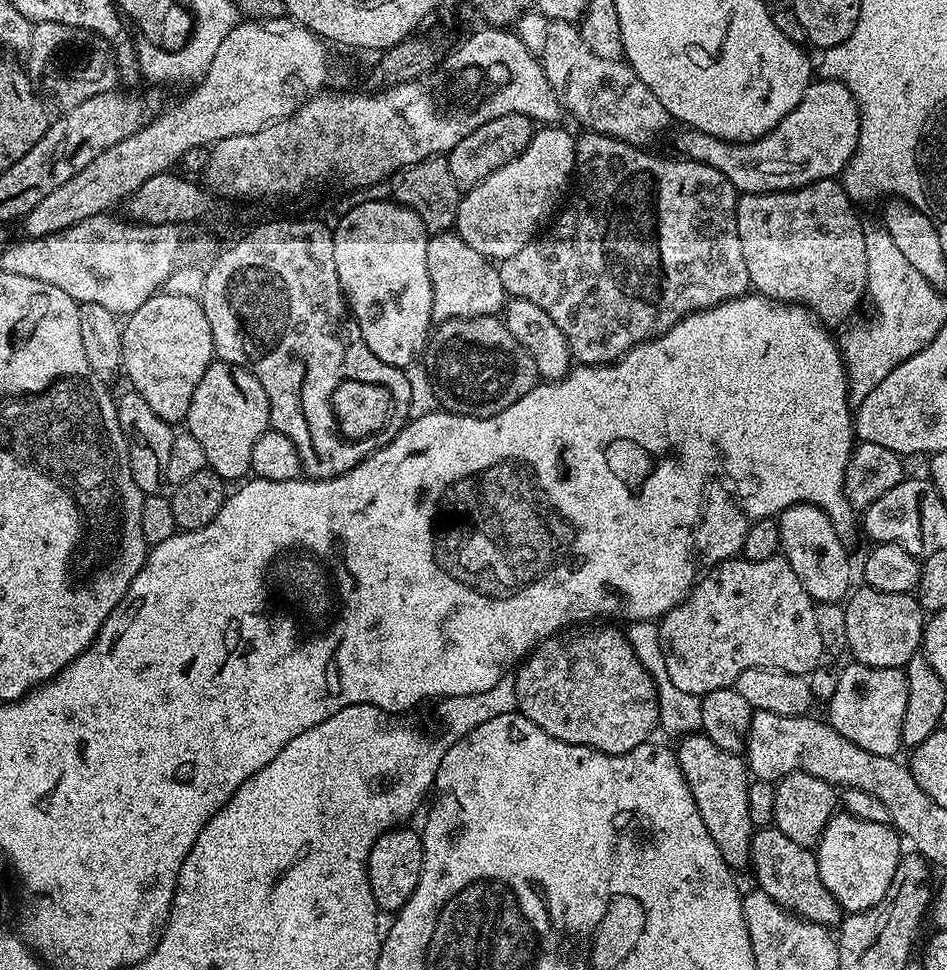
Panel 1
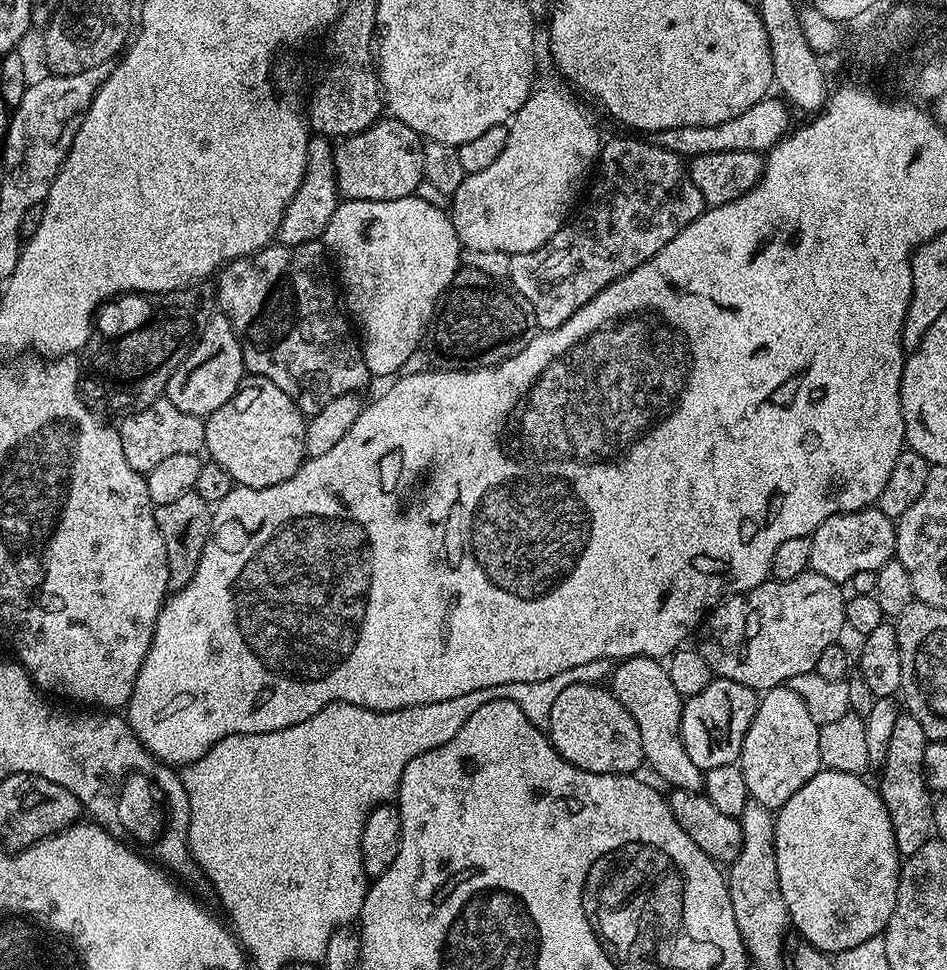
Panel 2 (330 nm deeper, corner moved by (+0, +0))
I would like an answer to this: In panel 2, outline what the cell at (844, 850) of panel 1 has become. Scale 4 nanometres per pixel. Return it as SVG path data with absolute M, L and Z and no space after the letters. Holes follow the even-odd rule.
M822 770L818 774L814 774L814 778L810 778L810 782L806 782L806 786L802 786L802 790L798 790L798 794L794 794L794 798L790 798L790 802L782 805L774 816L776 822L778 886L781 888L782 898L786 902L786 910L789 912L791 927L800 931L799 939L803 943L813 944L813 946L824 953L839 954L850 950L854 946L859 946L861 942L866 942L866 938L874 938L881 935L884 927L890 922L890 914L894 914L894 902L898 894L902 857L894 842L894 830L890 822L890 814L882 802L879 791L873 785L871 788L864 779L863 775L855 776L849 772Z

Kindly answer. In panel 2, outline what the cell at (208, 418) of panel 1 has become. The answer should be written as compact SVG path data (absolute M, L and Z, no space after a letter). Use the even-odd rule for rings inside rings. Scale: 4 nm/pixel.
M252 376L233 394L226 406L218 406L204 420L204 448L209 452L211 463L222 466L226 474L242 488L265 488L278 486L278 482L286 482L297 472L306 457L306 417L300 407L292 401L290 394L278 390L274 382L264 376Z

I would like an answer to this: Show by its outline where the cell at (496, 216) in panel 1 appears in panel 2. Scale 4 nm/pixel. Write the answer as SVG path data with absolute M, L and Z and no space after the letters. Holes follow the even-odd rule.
M537 87L526 98L522 110L512 117L507 130L506 150L502 150L502 154L498 154L498 159L491 166L486 166L486 170L467 173L462 186L458 186L450 198L452 225L457 241L464 248L502 250L509 254L538 250L573 215L584 175L591 168L593 171L602 147L602 136L596 133L587 114L566 93L556 88Z

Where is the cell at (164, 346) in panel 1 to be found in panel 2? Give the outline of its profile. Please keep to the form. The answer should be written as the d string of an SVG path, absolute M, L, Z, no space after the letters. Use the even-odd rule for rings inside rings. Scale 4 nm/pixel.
M214 314L210 322L206 322L190 354L186 354L178 370L170 374L166 398L174 402L178 410L186 410L186 414L207 418L211 412L218 410L218 406L226 406L226 402L230 402L233 394L241 388L245 376L242 346L234 334L234 326L230 326L224 315Z

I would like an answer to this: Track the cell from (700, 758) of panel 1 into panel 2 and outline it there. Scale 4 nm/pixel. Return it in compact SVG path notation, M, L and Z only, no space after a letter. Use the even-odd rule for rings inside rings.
M629 656L628 659L619 661L613 667L610 690L619 698L622 706L626 706L626 710L630 710L630 718L634 718L634 722L638 726L638 734L642 734L644 764L652 767L669 784L669 789L689 794L699 793L704 786L705 769L694 766L690 754L686 754L686 746L682 746L680 723L682 722L684 700L678 694L678 690L674 690L674 682L670 682L667 667L655 656Z

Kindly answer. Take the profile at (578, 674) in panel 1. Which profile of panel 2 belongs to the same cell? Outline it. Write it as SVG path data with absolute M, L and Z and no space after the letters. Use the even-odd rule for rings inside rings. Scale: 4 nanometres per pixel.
M600 684L566 686L554 706L550 706L546 735L562 759L587 772L632 774L637 771L636 767L644 764L642 734L638 734L630 710Z

